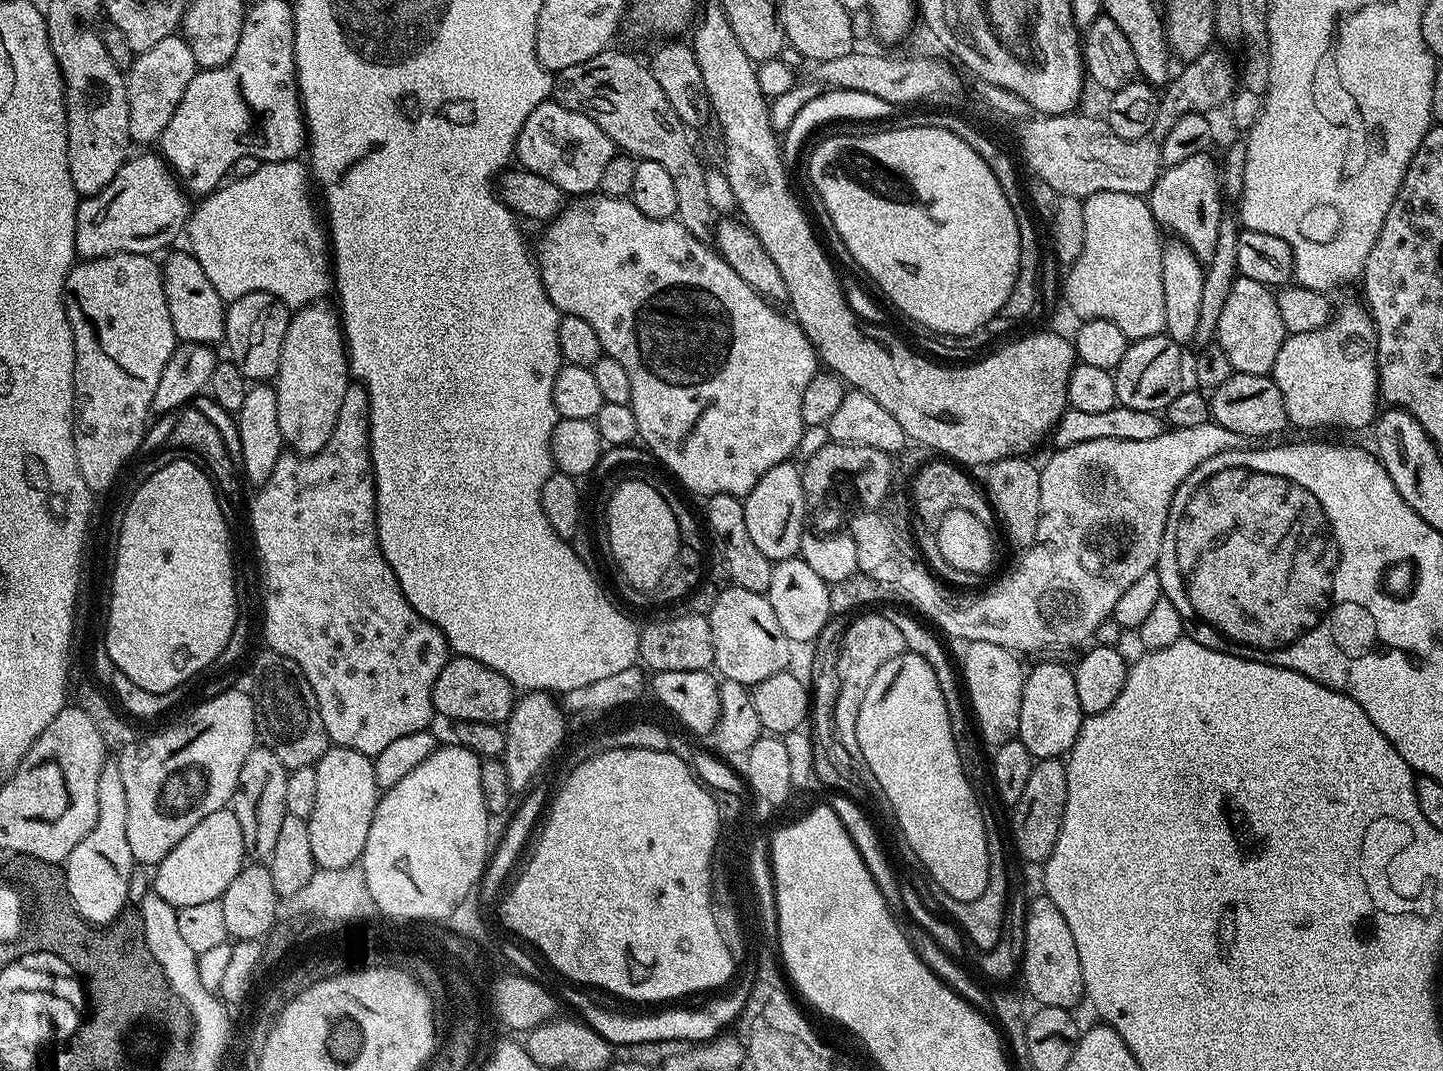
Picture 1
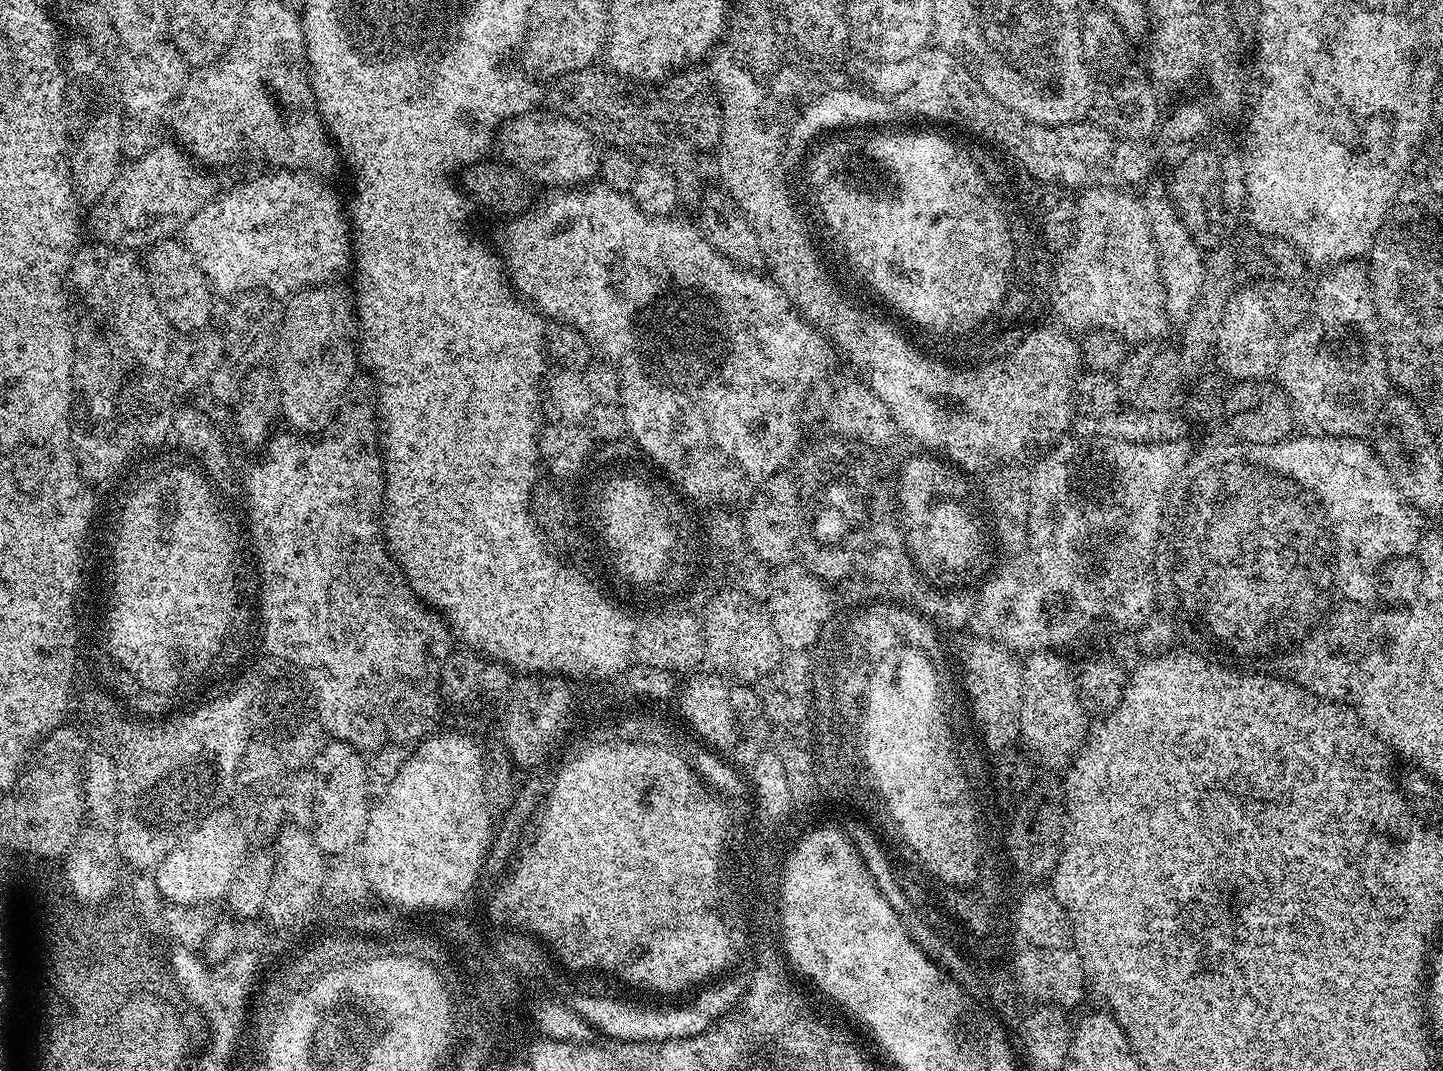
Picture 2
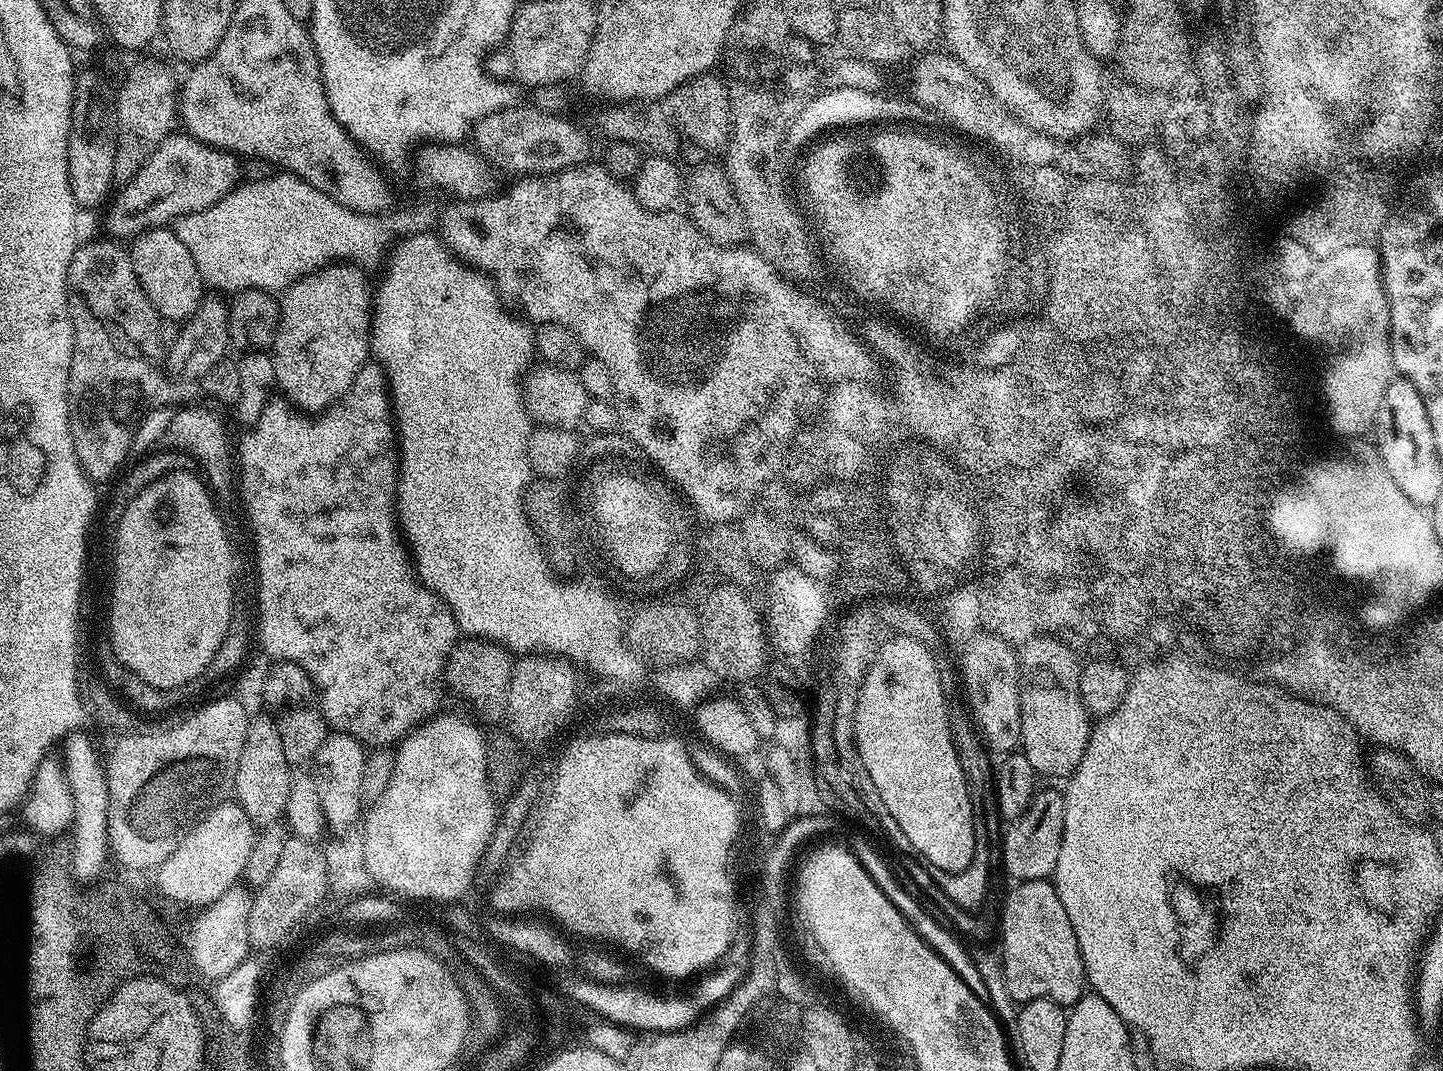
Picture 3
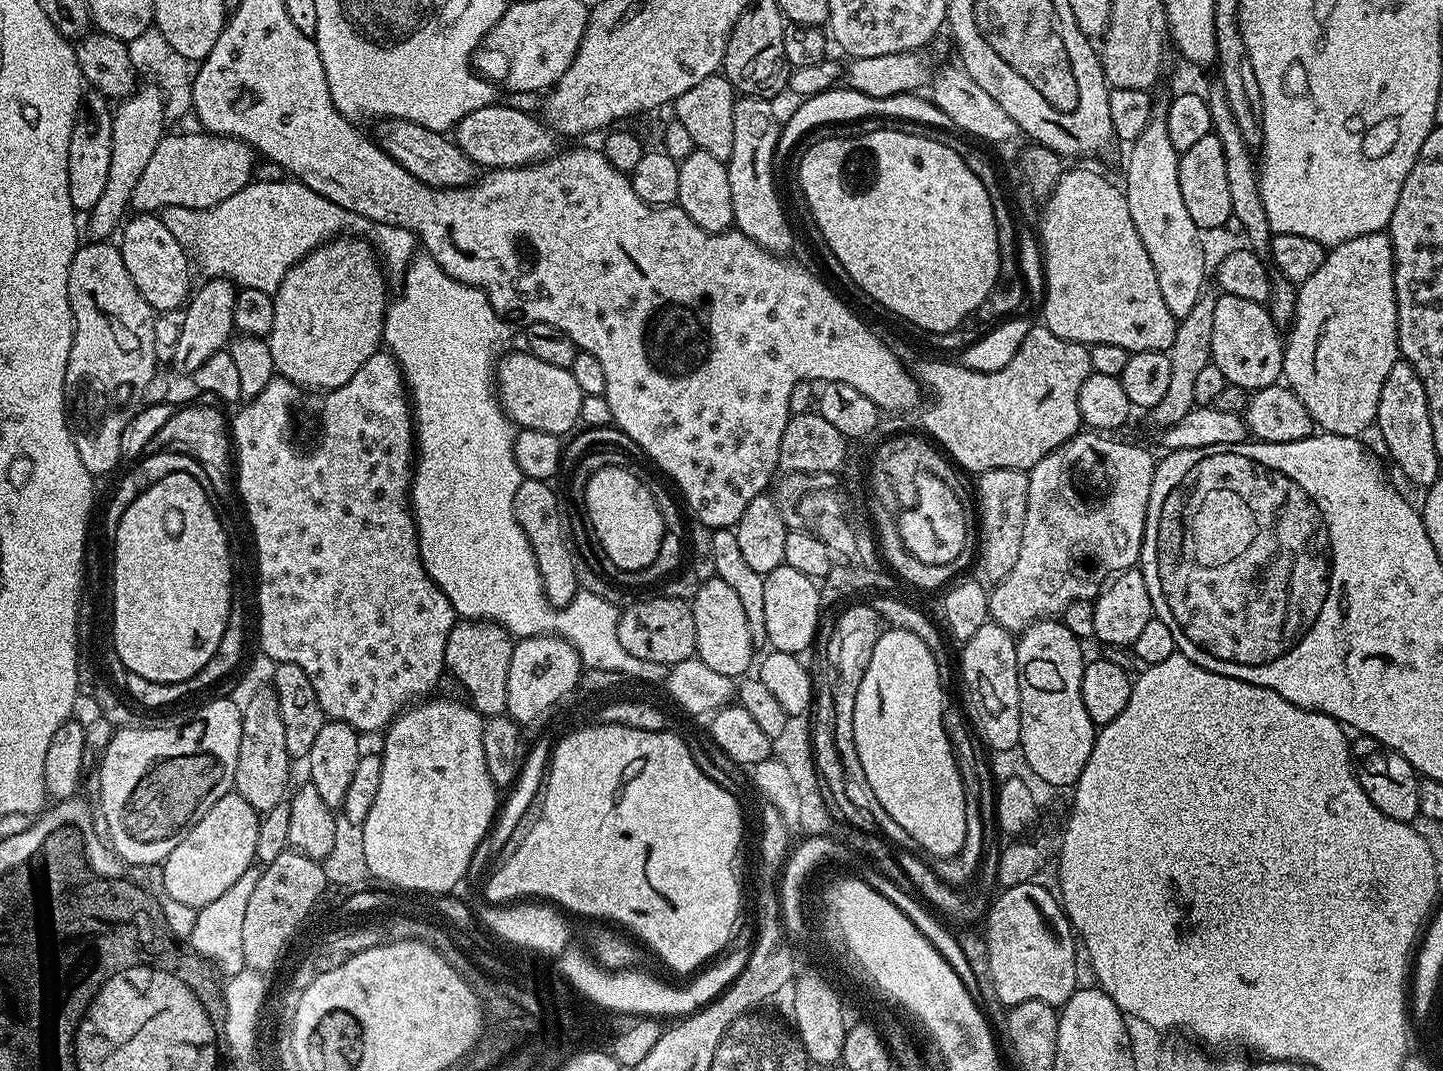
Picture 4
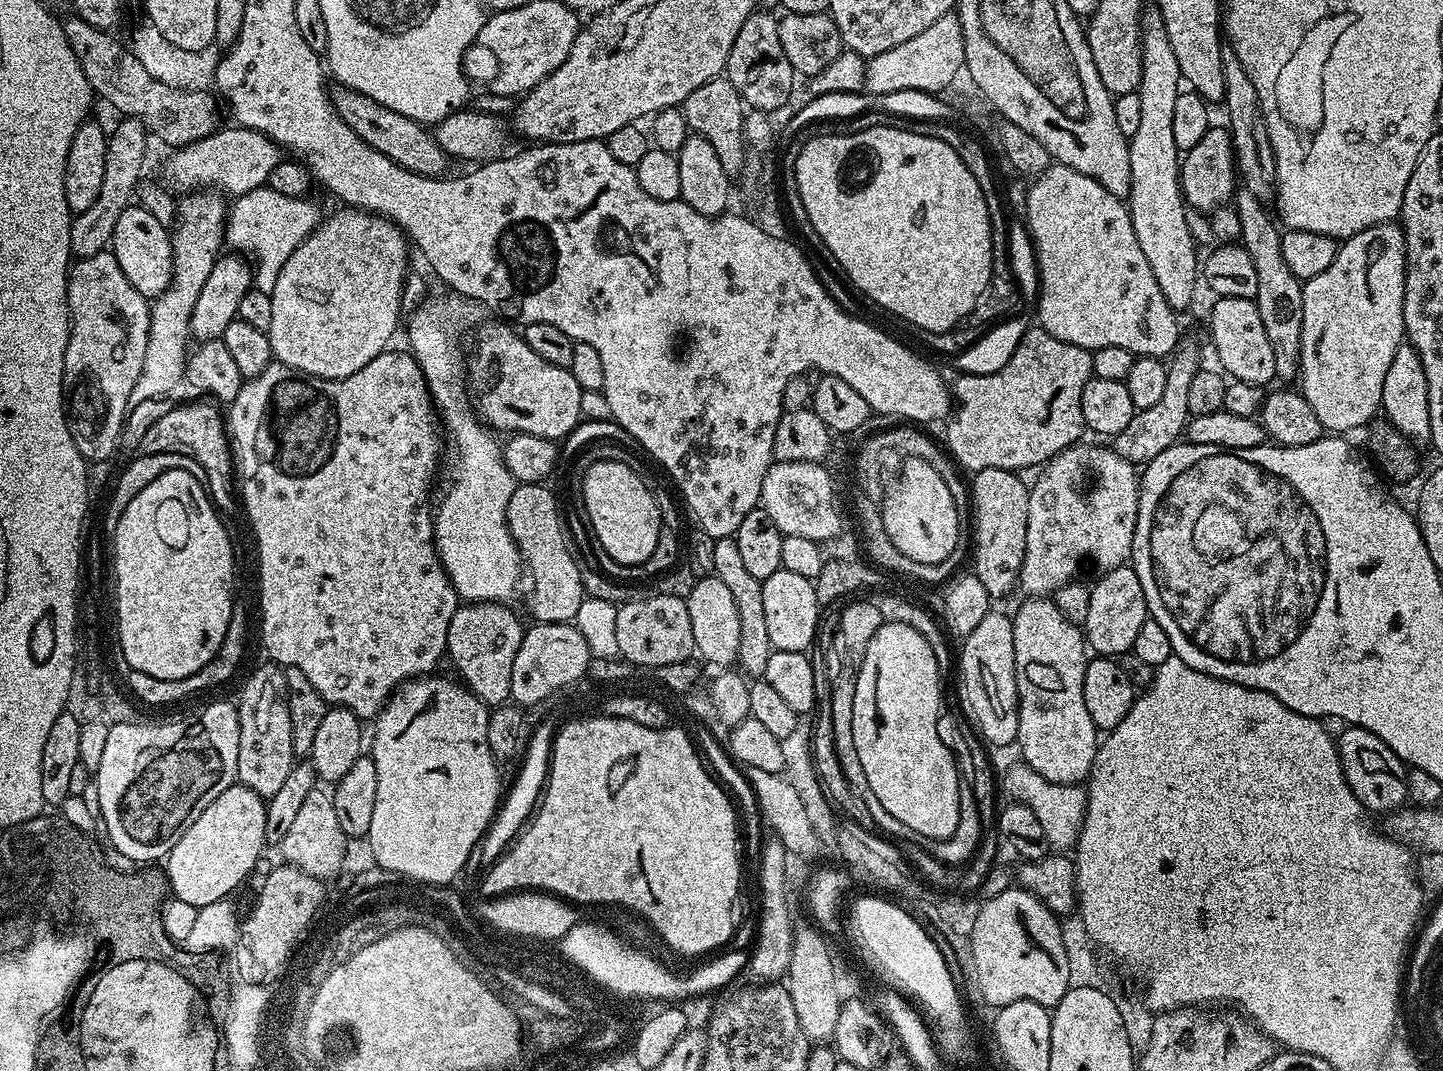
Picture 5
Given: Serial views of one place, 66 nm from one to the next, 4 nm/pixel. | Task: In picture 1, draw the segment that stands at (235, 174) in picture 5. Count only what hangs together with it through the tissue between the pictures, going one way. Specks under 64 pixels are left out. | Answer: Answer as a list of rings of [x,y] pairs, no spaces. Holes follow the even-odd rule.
[[[148,150],[145,156],[133,155],[114,174],[114,178],[98,194],[83,197],[76,205],[76,255],[84,260],[97,260],[111,256],[113,252],[130,254],[157,254],[167,244],[176,240],[176,235],[185,231],[190,215],[190,196],[182,187],[163,156]]]

